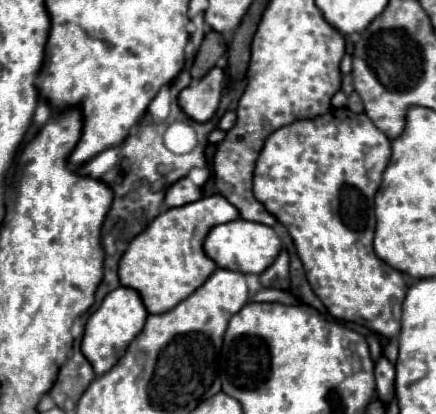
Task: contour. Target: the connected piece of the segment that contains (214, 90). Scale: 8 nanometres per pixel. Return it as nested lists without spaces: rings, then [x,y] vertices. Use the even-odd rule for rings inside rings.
[[[213,67],[205,77],[191,83],[179,93],[181,109],[195,121],[209,121],[217,111],[221,91],[223,91],[223,69]]]

